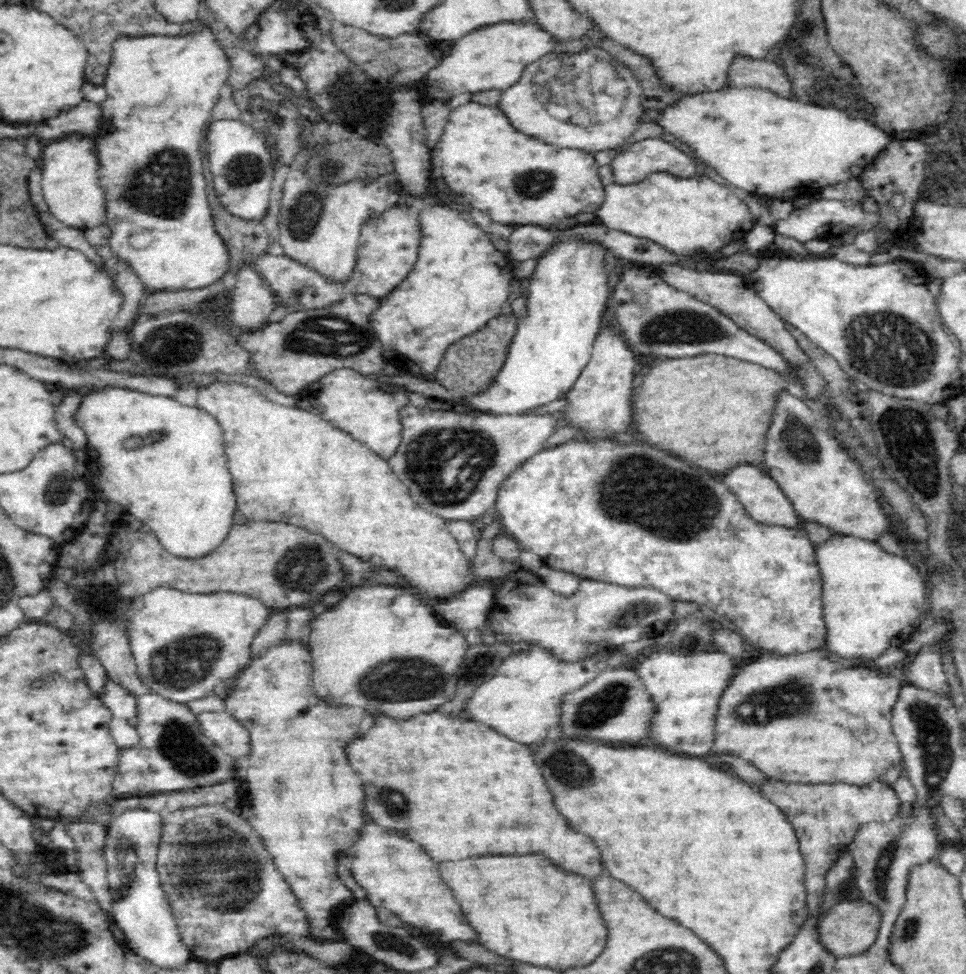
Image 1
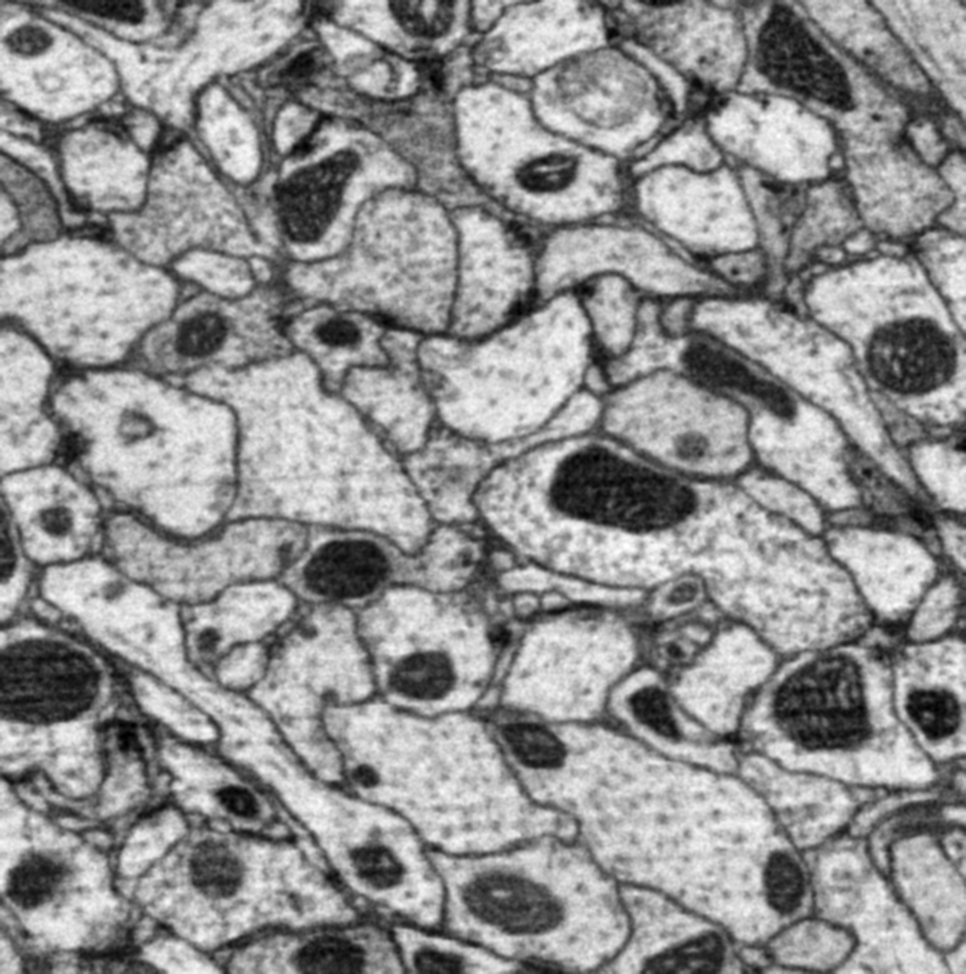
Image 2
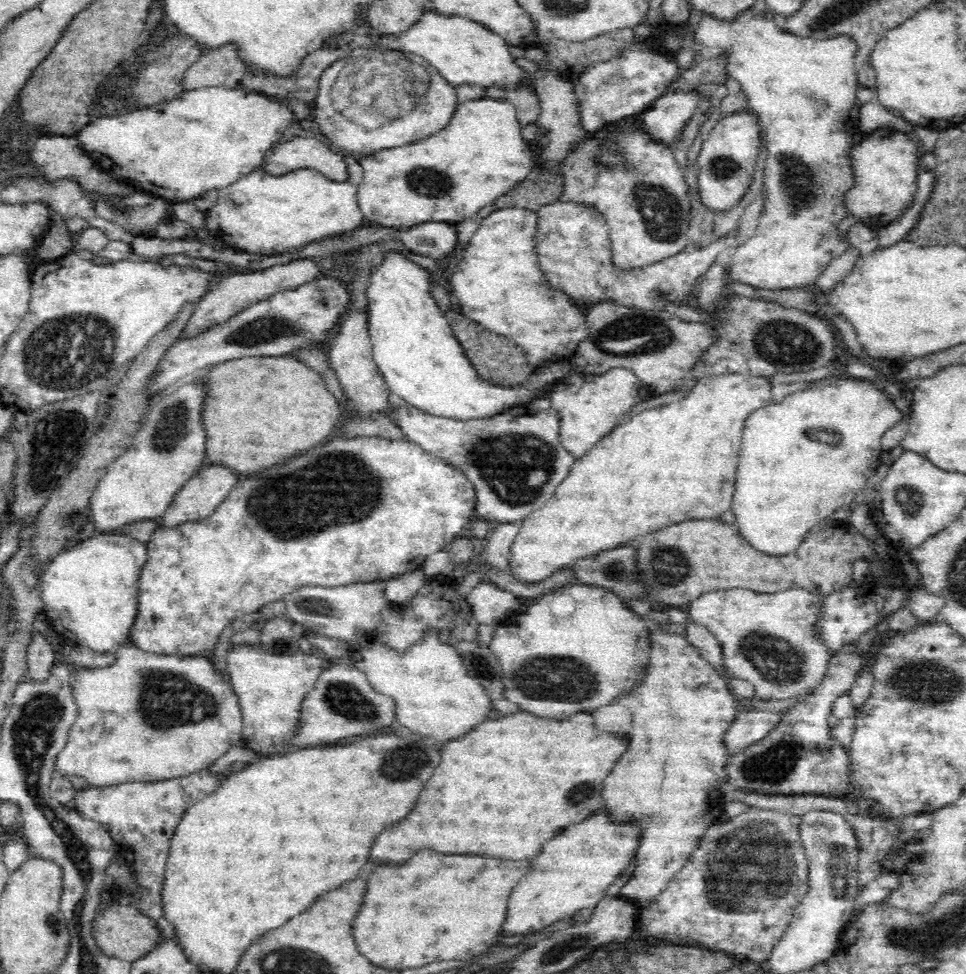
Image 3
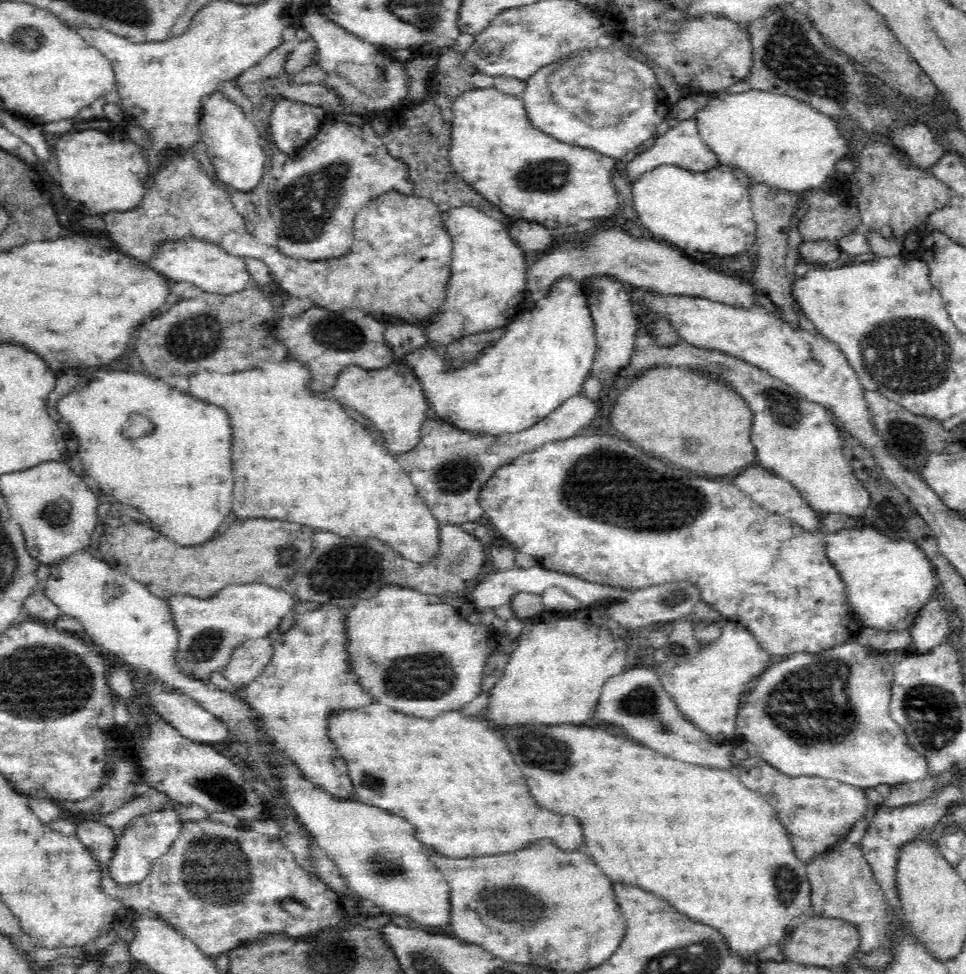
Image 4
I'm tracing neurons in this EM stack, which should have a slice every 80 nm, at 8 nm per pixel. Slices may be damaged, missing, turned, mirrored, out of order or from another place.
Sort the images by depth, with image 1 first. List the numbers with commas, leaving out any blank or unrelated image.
1, 3, 4, 2

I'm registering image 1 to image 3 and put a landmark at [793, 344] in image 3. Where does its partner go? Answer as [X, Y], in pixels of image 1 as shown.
[172, 344]

